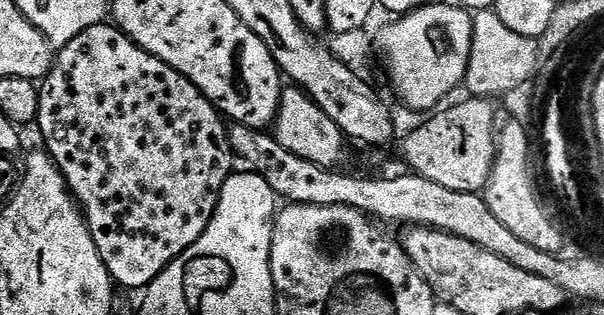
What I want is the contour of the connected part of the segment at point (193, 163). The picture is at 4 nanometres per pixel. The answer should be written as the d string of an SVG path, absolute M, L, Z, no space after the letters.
M104 23L101 25L94 25L89 27L85 31L81 31L81 35L77 35L77 39L73 39L69 43L65 43L65 47L58 50L54 54L51 69L47 72L46 77L43 78L39 85L39 115L37 118L37 126L39 125L39 133L43 136L46 152L50 153L55 165L62 171L63 177L67 180L67 188L71 190L72 197L75 198L82 214L87 218L87 226L89 231L93 235L93 243L97 243L97 251L101 255L101 259L105 263L105 267L109 271L112 281L116 286L122 287L123 285L127 289L139 289L138 291L146 290L147 286L151 284L153 279L157 279L157 275L161 275L161 271L165 271L165 267L173 260L177 259L180 255L187 250L187 248L193 243L197 243L197 239L201 239L201 235L205 231L205 227L209 227L211 222L211 216L215 213L215 208L219 202L219 192L221 187L225 183L225 179L230 177L233 170L237 165L237 158L231 151L231 134L229 132L229 125L226 120L221 116L218 109L216 109L213 102L210 101L200 89L196 87L193 82L189 80L185 75L178 73L173 67L169 67L161 59L157 59L153 55L149 55L145 52L140 45L134 45L127 36L125 36L119 28L114 24Z

